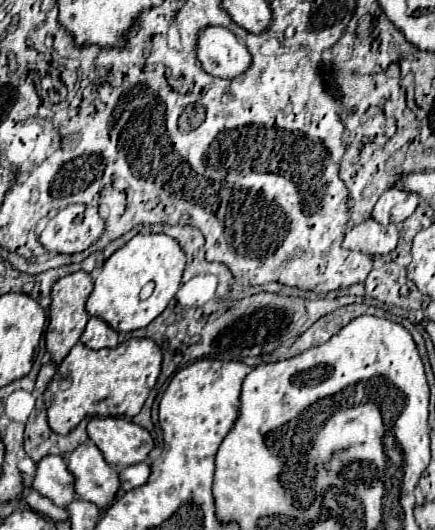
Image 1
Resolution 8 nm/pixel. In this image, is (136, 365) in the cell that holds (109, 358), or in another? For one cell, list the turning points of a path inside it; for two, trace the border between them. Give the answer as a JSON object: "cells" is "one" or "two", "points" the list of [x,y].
{"cells":"one","points":[[109,361]]}

